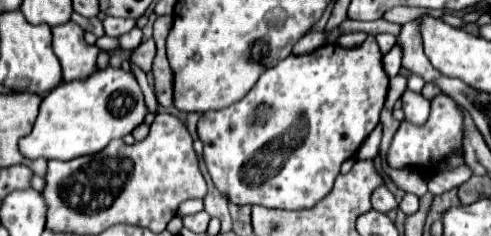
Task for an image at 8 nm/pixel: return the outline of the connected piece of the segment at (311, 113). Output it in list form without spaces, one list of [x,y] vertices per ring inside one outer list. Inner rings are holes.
[[[368,35],[360,47],[344,49],[338,43],[326,43],[308,55],[286,57],[272,69],[266,69],[244,99],[232,103],[230,107],[220,109],[220,111],[204,113],[198,119],[198,139],[204,143],[204,163],[206,163],[206,169],[212,177],[212,181],[214,181],[214,187],[220,191],[222,197],[226,197],[234,205],[262,205],[268,209],[306,209],[306,207],[316,205],[316,201],[324,199],[328,195],[328,191],[332,189],[334,179],[340,173],[340,165],[358,151],[362,141],[378,125],[380,111],[382,111],[382,105],[386,99],[386,91],[388,91],[388,75],[382,69],[382,53],[380,53],[380,47],[378,47],[374,35]]]

